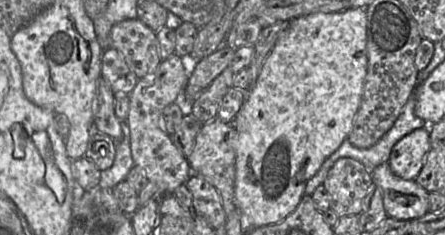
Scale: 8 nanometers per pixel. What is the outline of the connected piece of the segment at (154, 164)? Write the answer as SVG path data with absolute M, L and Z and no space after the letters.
M176 54L171 55L170 57L161 60L161 62L159 63L159 65L157 66L157 68L155 69L154 72L140 78L134 89L128 94L129 96L129 111L128 111L128 117L127 117L127 125L129 127L130 130L130 147L131 147L131 153L132 153L132 159L133 162L136 166L140 167L144 174L146 175L148 181L155 183L160 189L164 190L165 193L168 194L174 194L175 190L182 184L186 184L188 179L193 176L193 175L198 175L198 174L193 174L193 171L191 170L191 167L189 165L188 162L188 158L185 157L181 151L175 146L175 144L173 143L171 136L168 135L163 129L160 128L160 118L161 118L161 114L163 112L163 110L169 106L170 104L174 103L176 101L176 99L179 97L181 98L181 94L184 91L184 88L186 86L187 83L187 79L188 79L188 75L186 72L186 69L182 63L182 57L177 56Z

